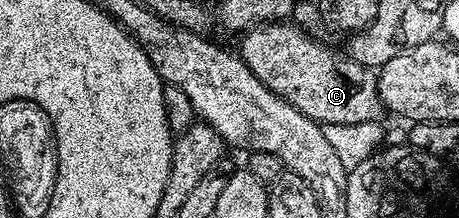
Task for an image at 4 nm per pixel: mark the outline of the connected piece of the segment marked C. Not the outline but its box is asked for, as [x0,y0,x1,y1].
[242,22,385,124]

